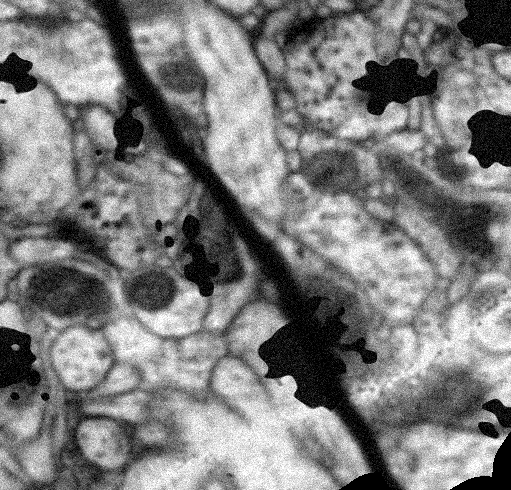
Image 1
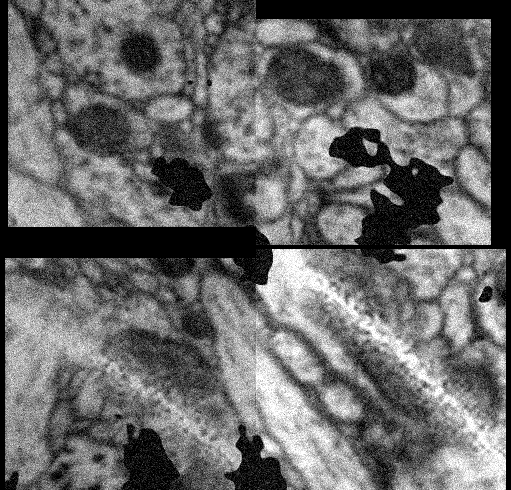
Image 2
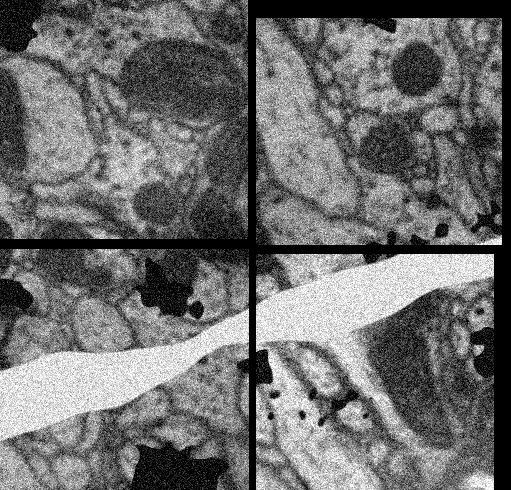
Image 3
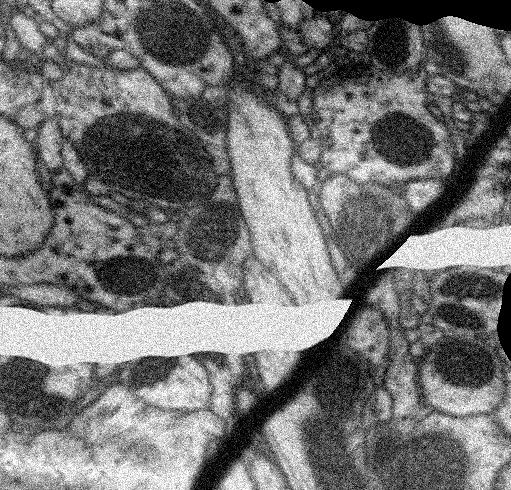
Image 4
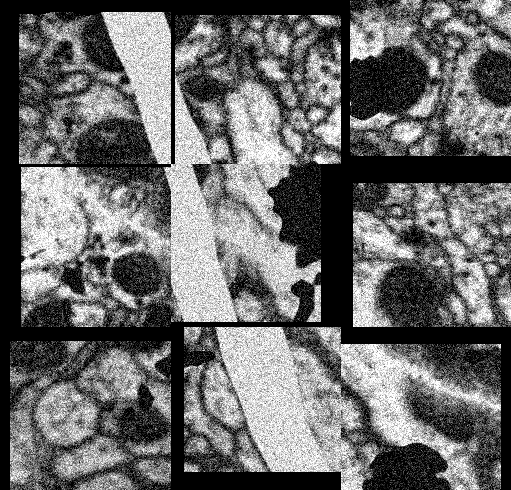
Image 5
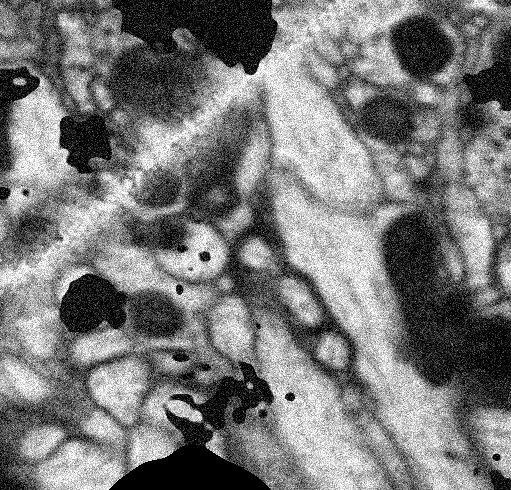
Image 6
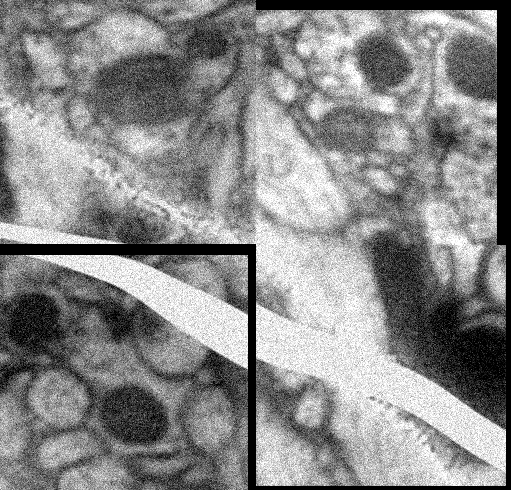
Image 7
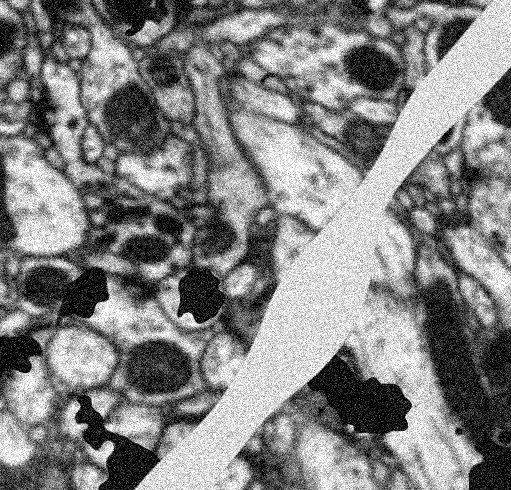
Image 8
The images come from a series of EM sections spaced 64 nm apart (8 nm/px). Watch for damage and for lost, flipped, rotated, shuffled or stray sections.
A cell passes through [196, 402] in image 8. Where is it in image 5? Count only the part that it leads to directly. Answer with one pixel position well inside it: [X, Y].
[161, 472]

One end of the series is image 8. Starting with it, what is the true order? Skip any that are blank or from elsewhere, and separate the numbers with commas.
8, 7, 6, 5, 4, 3, 2, 1

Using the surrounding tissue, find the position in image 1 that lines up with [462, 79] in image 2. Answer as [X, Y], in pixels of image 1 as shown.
[227, 287]

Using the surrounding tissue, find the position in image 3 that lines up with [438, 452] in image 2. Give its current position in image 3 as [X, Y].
[456, 471]

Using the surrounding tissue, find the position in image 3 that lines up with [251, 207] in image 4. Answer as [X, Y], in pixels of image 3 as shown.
[274, 145]

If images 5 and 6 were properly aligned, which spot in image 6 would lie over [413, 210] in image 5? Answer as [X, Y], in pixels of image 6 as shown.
[434, 152]

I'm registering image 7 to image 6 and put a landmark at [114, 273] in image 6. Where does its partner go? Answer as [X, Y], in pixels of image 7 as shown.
[91, 372]

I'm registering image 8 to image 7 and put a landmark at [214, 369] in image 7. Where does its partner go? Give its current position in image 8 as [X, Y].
[228, 318]

